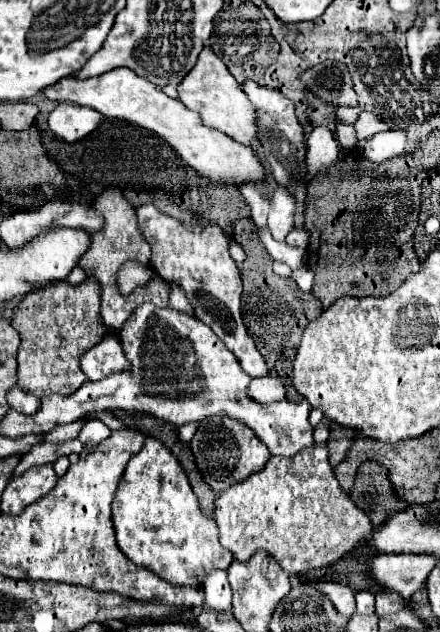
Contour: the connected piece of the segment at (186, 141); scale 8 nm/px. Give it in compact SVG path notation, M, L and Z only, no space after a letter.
M126 67L112 69L104 75L90 77L84 81L64 77L62 81L46 87L44 95L52 101L66 101L98 109L98 113L102 113L108 119L122 119L132 125L154 131L156 135L166 139L192 169L196 169L200 175L208 177L214 183L244 185L258 183L260 179L264 179L264 165L260 157L252 151L252 147L234 141L222 131L202 125L198 113L184 107L178 99L168 97L166 93L162 93L162 89L154 87L148 79L138 77L134 71Z

